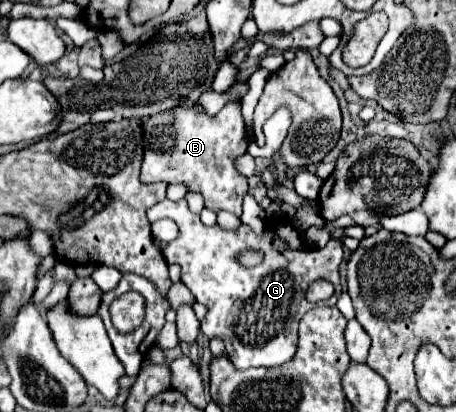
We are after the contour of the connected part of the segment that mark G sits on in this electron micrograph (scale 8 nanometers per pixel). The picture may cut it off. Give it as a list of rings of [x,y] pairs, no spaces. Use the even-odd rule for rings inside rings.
[[[185,198],[171,202],[163,200],[147,210],[147,218],[151,220],[161,220],[161,218],[171,218],[179,226],[179,236],[169,242],[163,248],[165,260],[177,262],[181,266],[181,282],[193,292],[195,300],[203,306],[207,306],[207,316],[201,320],[201,330],[207,338],[219,336],[225,342],[225,350],[235,364],[237,370],[247,370],[255,366],[281,366],[289,362],[295,356],[297,350],[297,324],[303,318],[305,312],[313,308],[311,302],[305,300],[305,292],[309,282],[317,278],[327,278],[335,286],[335,300],[331,306],[335,306],[339,294],[341,294],[341,282],[339,282],[339,264],[343,260],[343,242],[341,240],[329,240],[325,248],[305,248],[305,250],[291,250],[283,240],[275,236],[275,226],[267,228],[263,236],[257,236],[247,224],[241,224],[237,232],[227,232],[219,226],[203,226],[199,216],[193,214],[187,208]],[[243,250],[259,250],[263,254],[263,260],[255,266],[243,266],[235,258]]]

